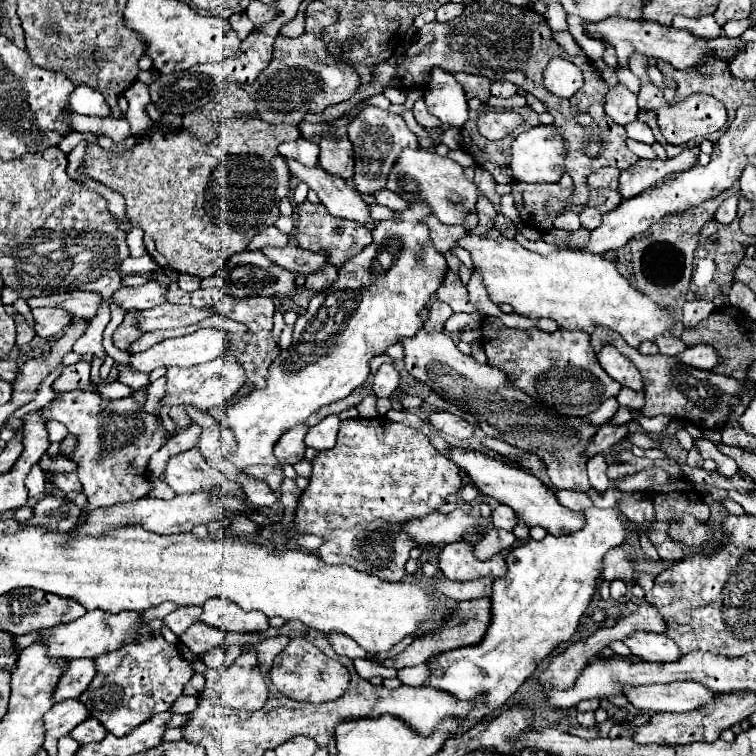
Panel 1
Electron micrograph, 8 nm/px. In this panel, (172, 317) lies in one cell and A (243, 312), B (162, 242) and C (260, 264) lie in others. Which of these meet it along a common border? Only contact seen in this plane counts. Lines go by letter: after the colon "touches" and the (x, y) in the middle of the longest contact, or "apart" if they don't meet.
A: touches (192, 305)
B: apart
C: apart

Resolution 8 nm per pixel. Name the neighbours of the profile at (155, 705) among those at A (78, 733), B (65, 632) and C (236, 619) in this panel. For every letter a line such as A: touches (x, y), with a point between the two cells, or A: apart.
A: touches (99, 722)
B: touches (116, 648)
C: apart

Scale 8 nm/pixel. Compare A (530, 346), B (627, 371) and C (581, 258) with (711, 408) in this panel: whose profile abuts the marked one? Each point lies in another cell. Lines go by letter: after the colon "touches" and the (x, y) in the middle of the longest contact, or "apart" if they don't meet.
A: touches (590, 344)
B: touches (628, 359)
C: touches (615, 332)

